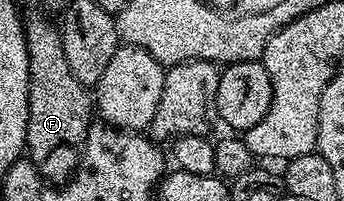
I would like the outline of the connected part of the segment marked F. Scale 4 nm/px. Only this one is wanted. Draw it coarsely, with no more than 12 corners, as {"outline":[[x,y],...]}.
{"outline":[[24,21],[25,152],[47,182],[77,170],[96,105],[61,28]]}

